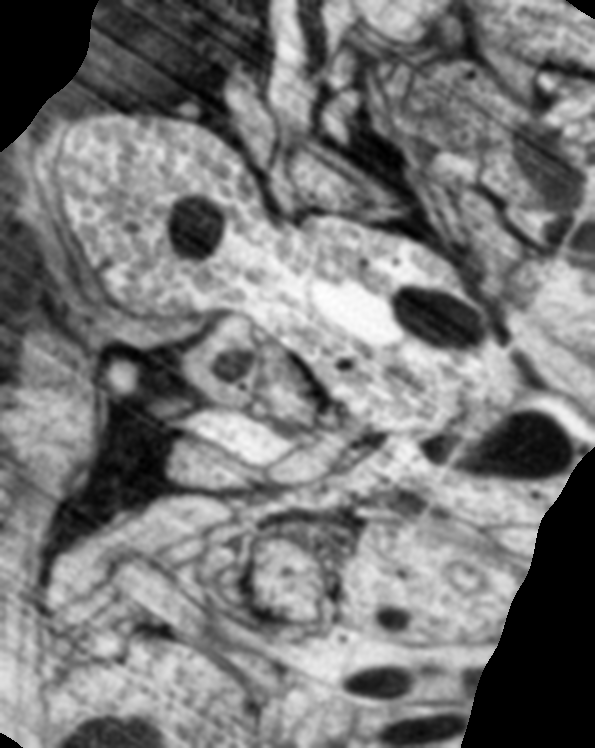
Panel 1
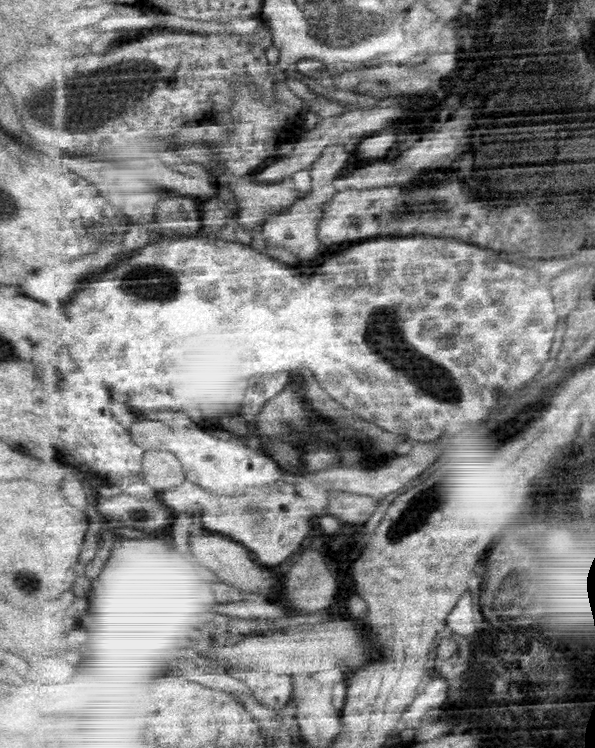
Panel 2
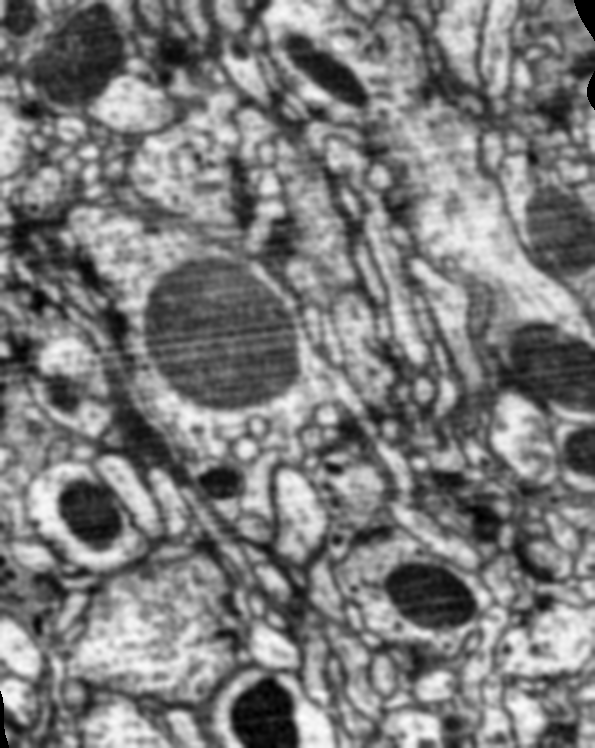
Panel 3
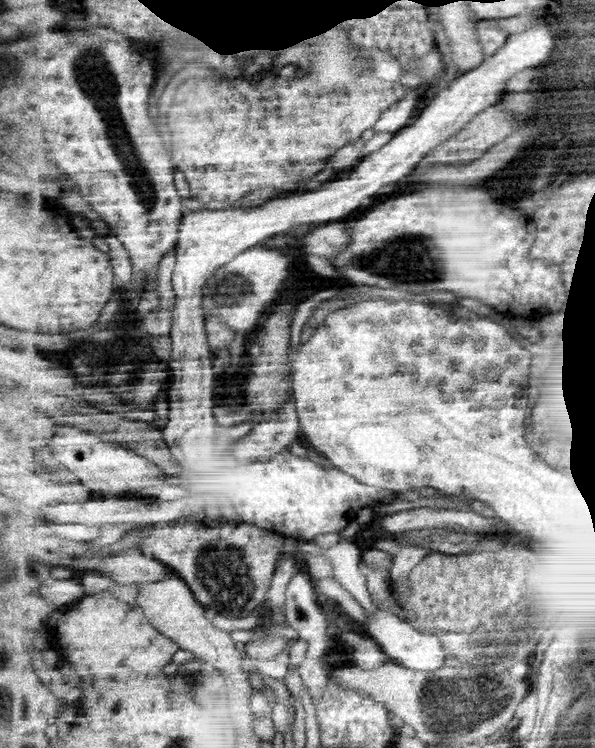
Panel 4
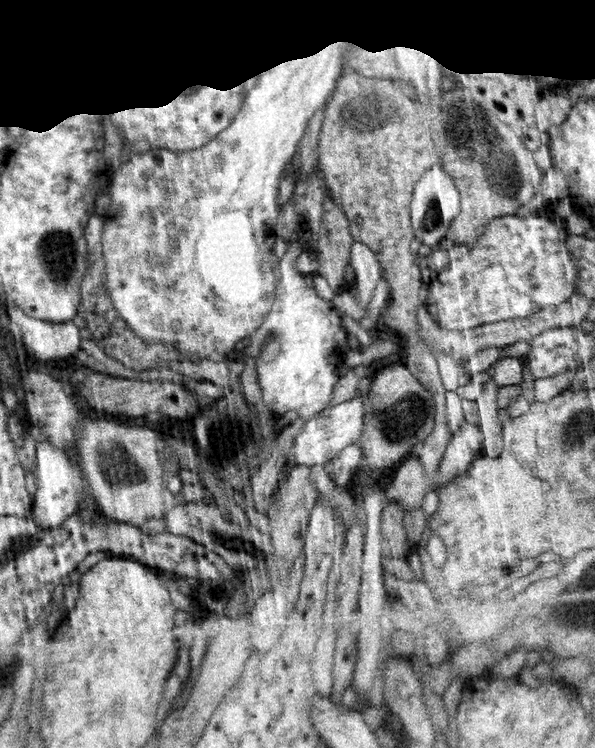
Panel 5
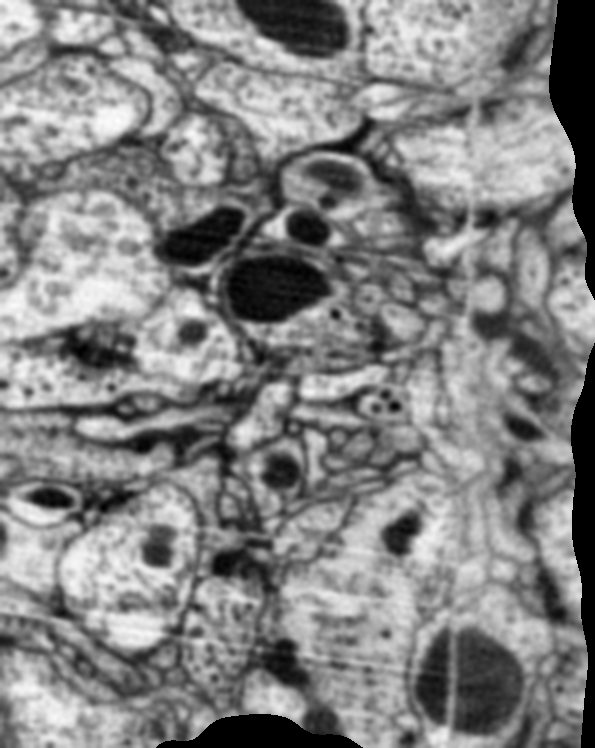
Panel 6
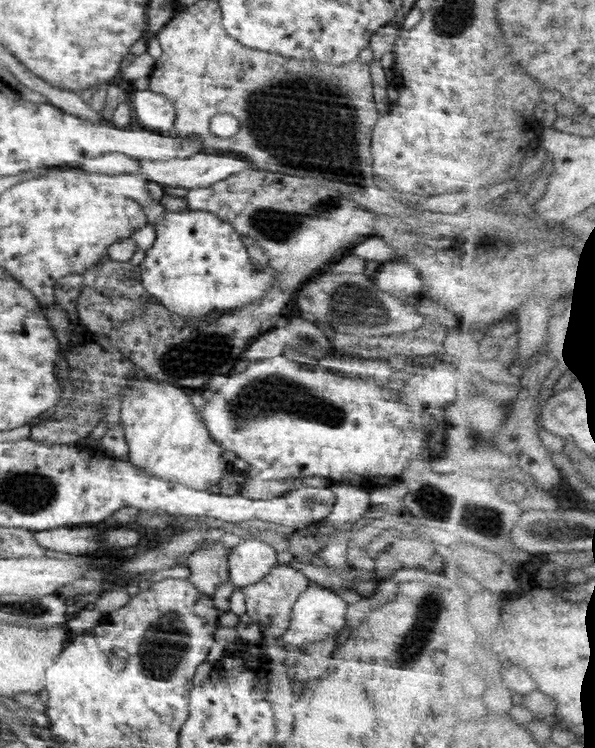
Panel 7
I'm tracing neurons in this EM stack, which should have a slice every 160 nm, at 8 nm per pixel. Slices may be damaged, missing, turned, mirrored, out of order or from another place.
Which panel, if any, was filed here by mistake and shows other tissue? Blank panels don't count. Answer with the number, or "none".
3

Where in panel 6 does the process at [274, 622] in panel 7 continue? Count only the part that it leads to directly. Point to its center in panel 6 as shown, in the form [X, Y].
[273, 472]

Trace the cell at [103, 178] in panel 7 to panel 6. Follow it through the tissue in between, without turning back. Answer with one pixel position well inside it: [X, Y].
[165, 104]

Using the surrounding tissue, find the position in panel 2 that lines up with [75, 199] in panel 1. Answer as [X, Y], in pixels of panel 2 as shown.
[506, 353]

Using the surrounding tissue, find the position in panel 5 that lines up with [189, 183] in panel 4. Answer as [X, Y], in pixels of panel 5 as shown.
[6, 496]

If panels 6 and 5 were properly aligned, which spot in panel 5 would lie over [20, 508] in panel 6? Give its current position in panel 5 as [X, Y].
[440, 168]

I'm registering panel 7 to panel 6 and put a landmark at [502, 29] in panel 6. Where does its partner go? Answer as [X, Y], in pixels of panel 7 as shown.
[499, 144]

